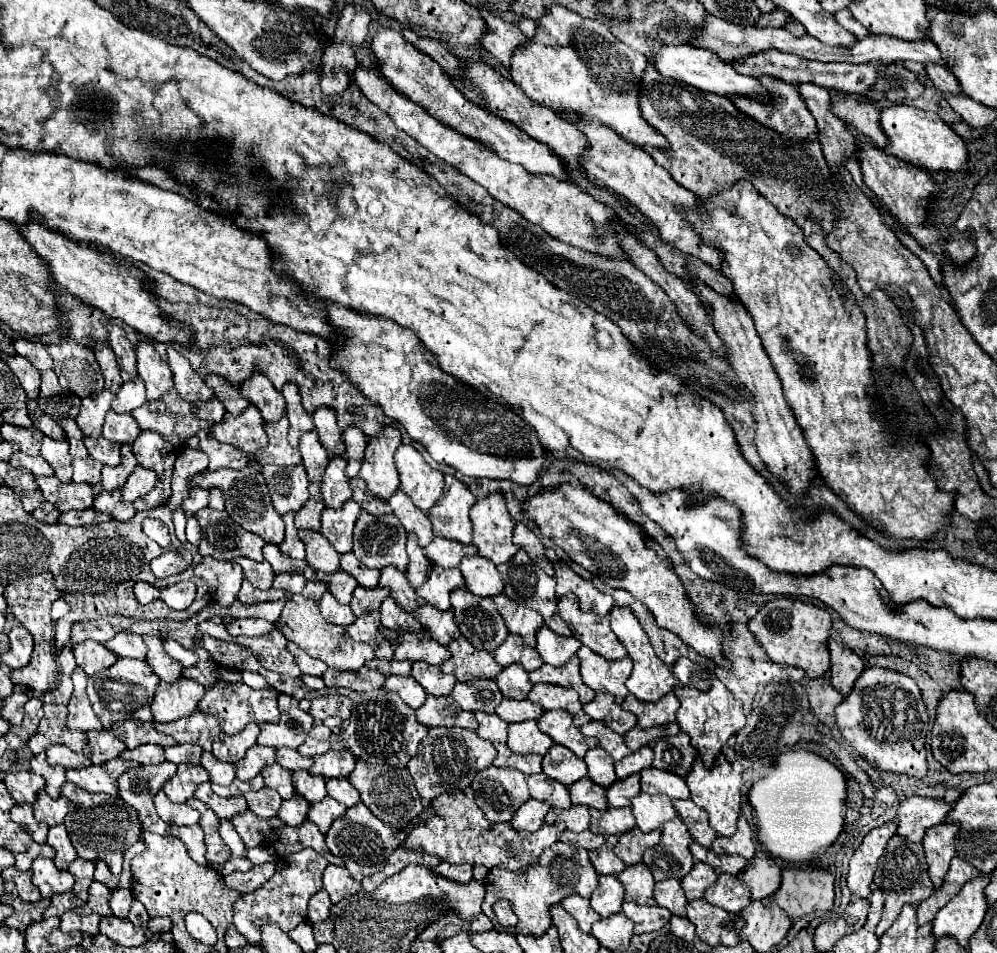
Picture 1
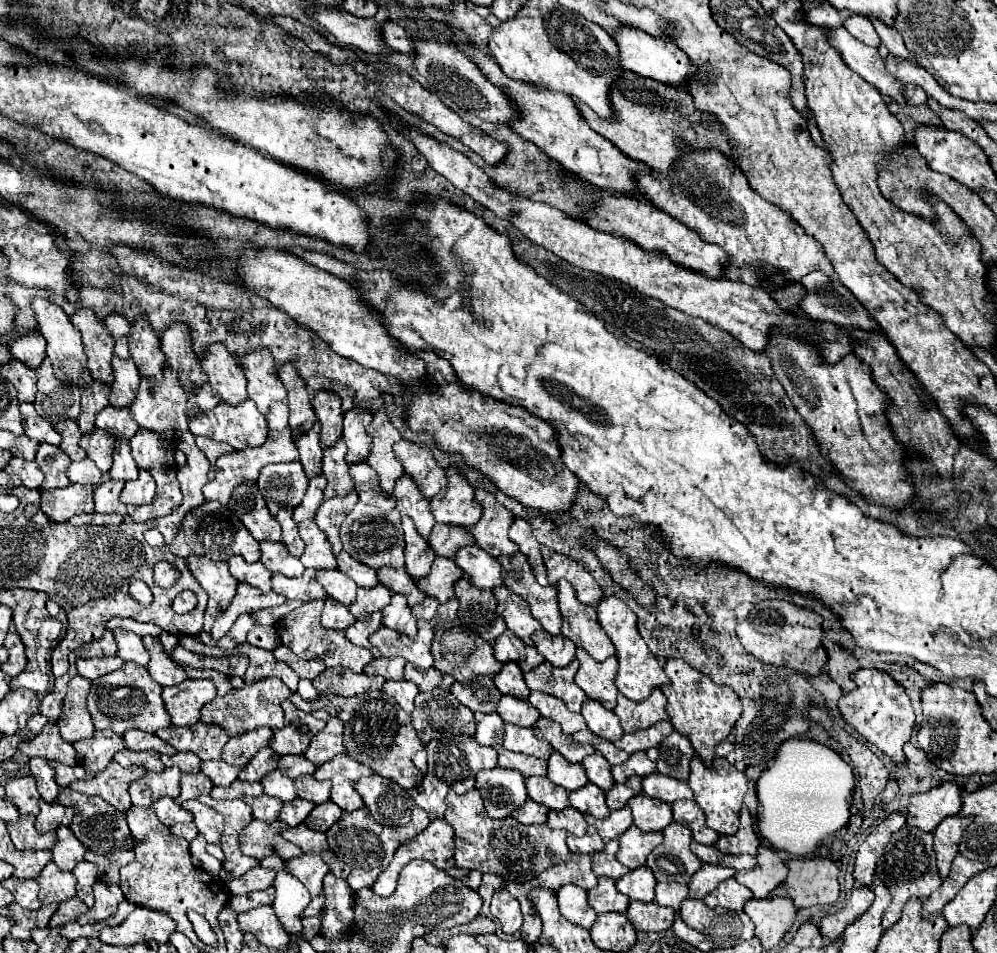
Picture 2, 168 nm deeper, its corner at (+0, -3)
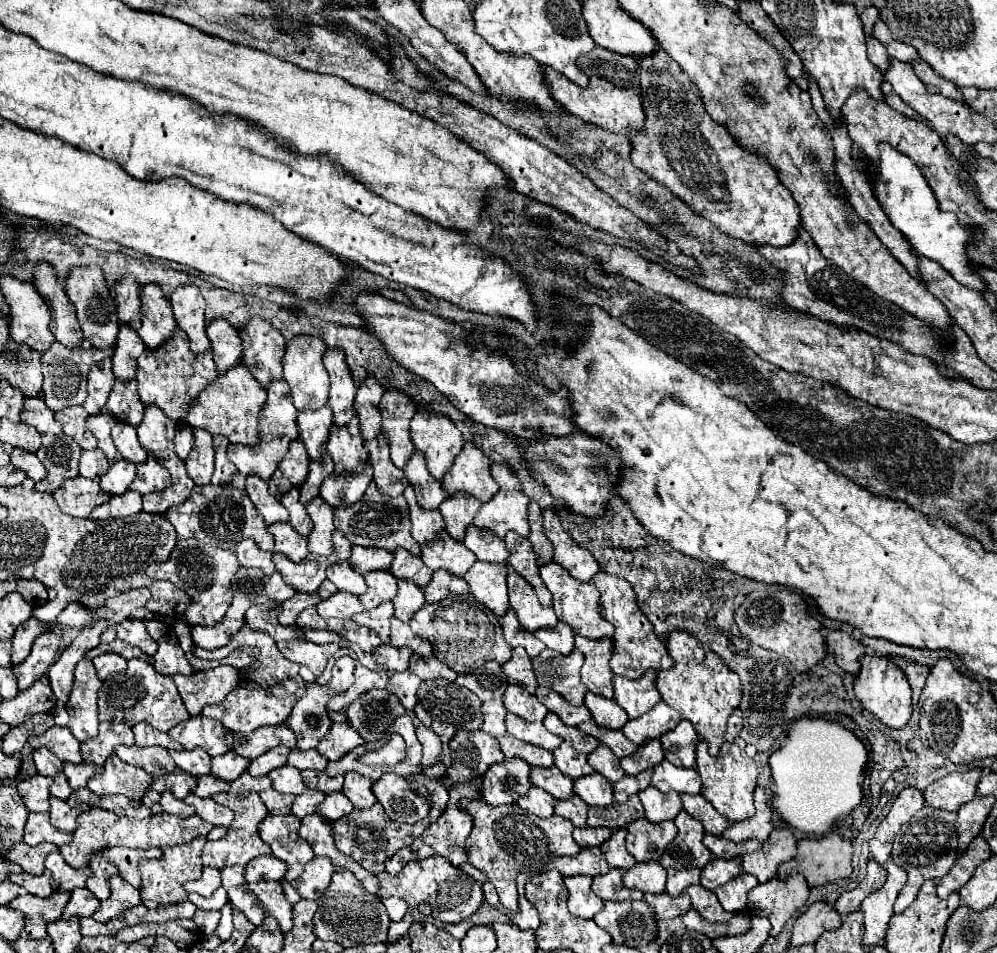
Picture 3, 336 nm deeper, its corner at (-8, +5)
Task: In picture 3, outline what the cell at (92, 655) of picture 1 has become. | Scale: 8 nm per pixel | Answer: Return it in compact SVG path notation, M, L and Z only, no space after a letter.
M101 654L93 660L95 664L95 672L99 676L99 680L105 680L111 674L119 674L127 668L127 660L121 654Z

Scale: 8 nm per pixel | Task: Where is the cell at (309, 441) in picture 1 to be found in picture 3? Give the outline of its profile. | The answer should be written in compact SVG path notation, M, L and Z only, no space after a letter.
M323 406L321 410L305 410L297 416L299 426L299 440L305 444L307 454L311 460L317 460L319 464L325 460L325 440L329 436L329 428L333 424L333 412L329 406Z

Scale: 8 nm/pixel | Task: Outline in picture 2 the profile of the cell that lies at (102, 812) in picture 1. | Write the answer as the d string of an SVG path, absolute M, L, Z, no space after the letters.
M65 788L65 790L59 792L57 802L63 804L63 806L73 806L75 816L73 816L69 828L73 830L73 834L75 834L87 848L91 848L91 850L97 852L97 854L107 854L107 852L111 852L115 840L127 840L127 838L131 836L129 826L127 826L127 820L125 820L125 812L119 812L117 808L113 808L109 802L105 802L105 800L99 798L99 796L87 796L87 794L79 794L79 792L73 792L73 790Z

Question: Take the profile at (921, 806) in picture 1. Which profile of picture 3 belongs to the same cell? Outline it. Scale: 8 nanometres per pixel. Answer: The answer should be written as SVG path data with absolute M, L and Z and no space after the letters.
M973 768L967 772L951 772L949 776L935 780L923 792L925 804L933 808L945 808L947 812L957 812L961 804L975 798L979 776L981 770Z

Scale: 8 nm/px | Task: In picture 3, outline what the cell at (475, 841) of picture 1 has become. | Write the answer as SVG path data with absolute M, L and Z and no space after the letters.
M461 800L461 808L473 816L473 830L467 838L467 854L469 864L481 870L489 882L497 888L501 904L511 912L517 912L518 893L515 878L521 872L545 870L553 860L561 856L577 856L579 846L573 840L573 824L561 816L539 818L517 804L511 806L489 806L485 800Z

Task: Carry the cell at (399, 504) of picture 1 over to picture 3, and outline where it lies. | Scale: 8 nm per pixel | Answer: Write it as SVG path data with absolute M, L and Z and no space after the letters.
M415 452L407 460L403 472L405 472L409 484L413 486L417 502L421 504L421 508L433 510L433 508L439 508L441 502L447 500L441 484L437 480L433 480L433 476L429 474L429 470L425 466L425 458L421 452Z

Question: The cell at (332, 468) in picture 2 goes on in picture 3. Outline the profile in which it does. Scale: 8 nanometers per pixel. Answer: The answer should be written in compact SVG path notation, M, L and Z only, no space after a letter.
M353 418L345 426L333 426L327 440L327 452L335 462L335 474L359 472L367 466L367 450L359 432L359 420Z

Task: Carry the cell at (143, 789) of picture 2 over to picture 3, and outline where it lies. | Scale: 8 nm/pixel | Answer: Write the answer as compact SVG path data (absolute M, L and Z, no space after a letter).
M181 768L169 772L169 776L159 776L150 785L150 789L158 793L166 790L173 792L175 796L187 796L195 786L195 778L189 776L189 772L181 772Z

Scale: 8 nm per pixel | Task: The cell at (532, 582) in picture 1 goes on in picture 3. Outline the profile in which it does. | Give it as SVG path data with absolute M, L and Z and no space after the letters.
M507 532L509 536L505 536L505 546L509 550L509 566L513 570L517 570L531 586L533 590L537 592L539 600L541 600L541 606L551 606L551 596L549 596L549 590L545 588L545 582L541 580L541 574L539 574L539 566L535 562L535 552L529 544L527 538L523 536L517 536L515 532Z

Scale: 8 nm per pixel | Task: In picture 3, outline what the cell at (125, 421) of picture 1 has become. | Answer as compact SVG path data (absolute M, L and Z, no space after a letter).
M117 380L107 404L103 406L105 414L115 416L119 422L127 422L131 426L137 428L137 424L141 424L141 416L145 412L145 406L141 404L139 396L137 396L137 382L121 382Z

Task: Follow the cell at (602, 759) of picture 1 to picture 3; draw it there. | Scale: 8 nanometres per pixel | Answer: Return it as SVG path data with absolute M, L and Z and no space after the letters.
M601 744L593 754L589 754L589 764L593 766L595 772L603 774L609 782L617 782L625 776L625 772L621 772L619 758L605 744Z

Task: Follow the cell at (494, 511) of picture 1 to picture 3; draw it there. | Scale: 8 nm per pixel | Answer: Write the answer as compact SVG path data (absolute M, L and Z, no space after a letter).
M491 464L491 476L497 484L501 484L499 492L481 506L475 526L483 530L491 530L501 540L509 530L529 536L529 524L527 524L527 504L529 498L523 494L519 480L515 478L515 472L507 464Z

